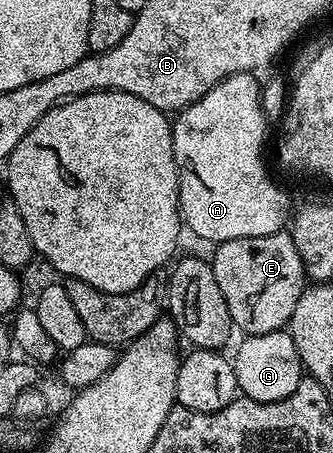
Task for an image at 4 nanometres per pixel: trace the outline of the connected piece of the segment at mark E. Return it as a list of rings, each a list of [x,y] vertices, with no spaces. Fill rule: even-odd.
[[[290,232],[261,235],[249,239],[229,239],[214,246],[215,254],[209,257],[217,287],[225,295],[231,324],[244,334],[278,333],[290,322],[293,307],[305,288],[303,264],[297,255]]]

